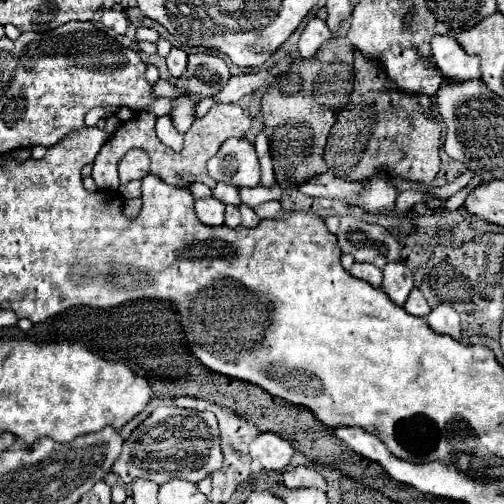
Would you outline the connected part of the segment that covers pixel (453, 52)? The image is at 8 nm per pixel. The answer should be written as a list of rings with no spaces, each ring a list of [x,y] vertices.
[[[434,35],[432,37],[432,57],[436,59],[440,71],[448,79],[476,79],[480,77],[480,59],[470,57],[462,51],[460,43],[454,37]]]

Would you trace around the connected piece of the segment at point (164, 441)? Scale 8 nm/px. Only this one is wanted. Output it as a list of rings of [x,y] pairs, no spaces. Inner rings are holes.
[[[156,407],[124,441],[122,455],[112,465],[112,473],[120,475],[124,483],[132,483],[134,479],[152,479],[158,485],[166,483],[172,477],[182,477],[188,481],[198,483],[202,477],[210,475],[222,465],[222,451],[220,451],[220,437],[218,437],[218,423],[214,413],[210,411],[194,411],[194,409],[180,409],[180,407]]]

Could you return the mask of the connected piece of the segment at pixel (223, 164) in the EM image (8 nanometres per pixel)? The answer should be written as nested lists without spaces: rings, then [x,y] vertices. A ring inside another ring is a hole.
[[[228,139],[208,161],[208,175],[234,187],[256,187],[260,183],[260,165],[254,145],[246,139]]]

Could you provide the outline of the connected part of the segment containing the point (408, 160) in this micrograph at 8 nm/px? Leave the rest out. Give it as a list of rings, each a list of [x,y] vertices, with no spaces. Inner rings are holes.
[[[362,55],[354,57],[354,71],[356,81],[350,93],[350,101],[332,125],[328,143],[324,147],[324,161],[330,165],[328,169],[338,179],[348,181],[364,181],[376,171],[388,171],[392,177],[408,179],[414,183],[430,183],[438,173],[442,137],[440,123],[424,115],[424,105],[432,105],[430,97],[382,97],[390,91],[396,91],[396,87],[374,61],[368,61]]]

